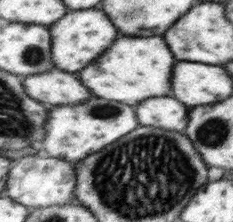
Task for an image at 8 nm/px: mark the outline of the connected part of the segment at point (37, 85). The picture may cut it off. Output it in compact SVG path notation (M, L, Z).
M66 71L27 76L25 86L34 99L52 105L80 105L92 97L92 91L82 79Z

